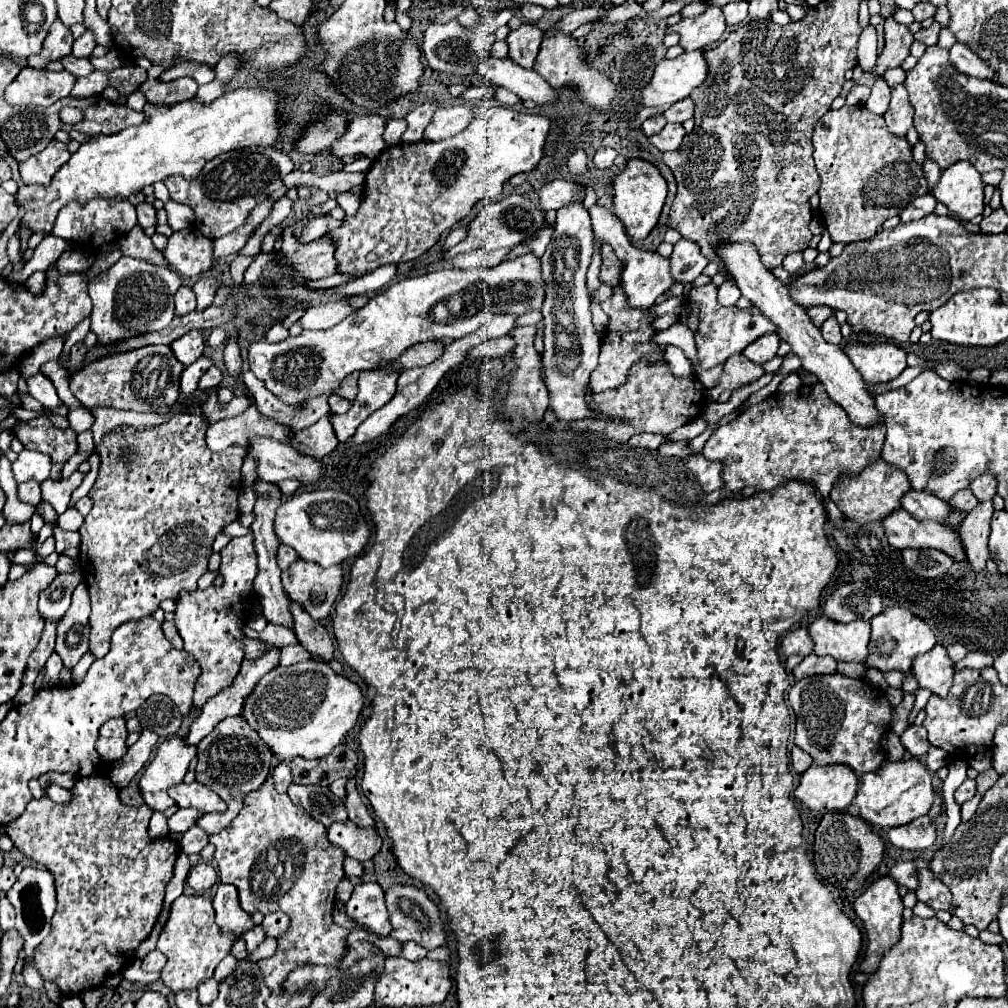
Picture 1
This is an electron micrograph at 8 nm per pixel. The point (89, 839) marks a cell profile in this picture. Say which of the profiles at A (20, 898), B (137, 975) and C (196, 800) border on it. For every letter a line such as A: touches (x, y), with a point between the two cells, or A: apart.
A: touches (55, 907)
B: touches (127, 966)
C: apart

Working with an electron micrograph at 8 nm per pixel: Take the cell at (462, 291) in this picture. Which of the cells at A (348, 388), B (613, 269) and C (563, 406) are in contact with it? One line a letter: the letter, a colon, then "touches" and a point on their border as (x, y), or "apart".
A: touches (345, 378)
B: apart
C: touches (545, 282)

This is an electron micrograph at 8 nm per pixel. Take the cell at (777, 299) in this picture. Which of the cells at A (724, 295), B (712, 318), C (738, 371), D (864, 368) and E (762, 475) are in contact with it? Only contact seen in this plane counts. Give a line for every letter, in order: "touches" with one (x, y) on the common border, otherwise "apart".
A: touches (737, 286)
B: touches (766, 317)
C: apart
D: touches (854, 366)
E: touches (845, 409)

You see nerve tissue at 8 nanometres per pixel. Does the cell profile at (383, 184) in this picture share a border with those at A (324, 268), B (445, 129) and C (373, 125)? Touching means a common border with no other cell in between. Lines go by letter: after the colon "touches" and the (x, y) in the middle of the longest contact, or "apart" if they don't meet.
A: touches (335, 251)
B: touches (463, 129)
C: touches (379, 154)

